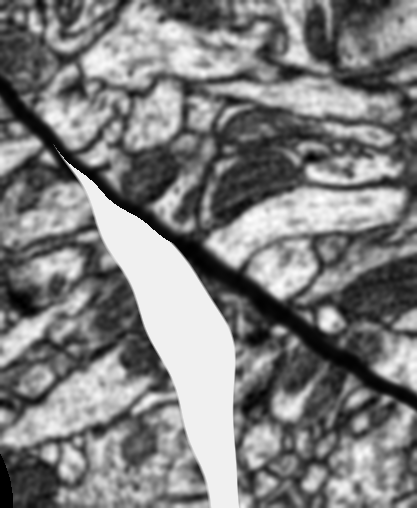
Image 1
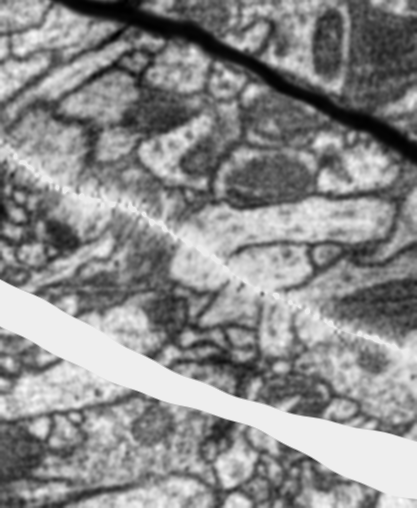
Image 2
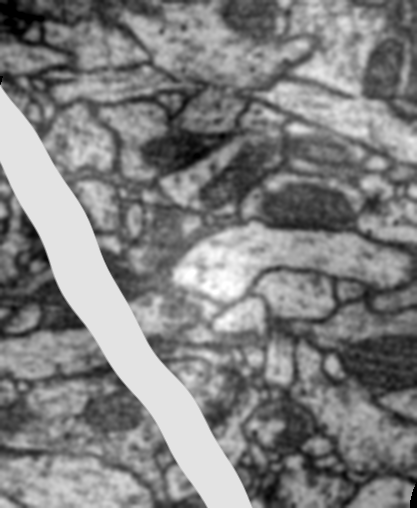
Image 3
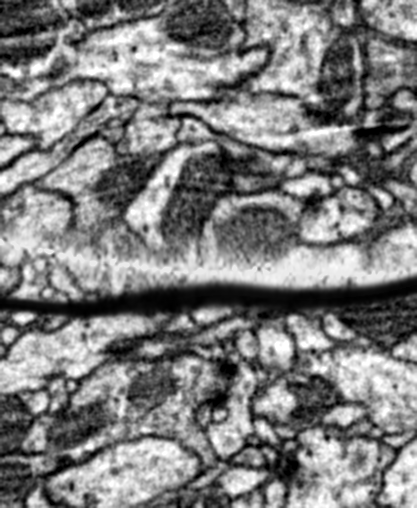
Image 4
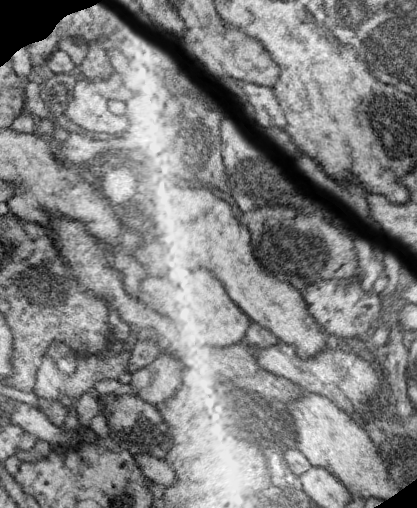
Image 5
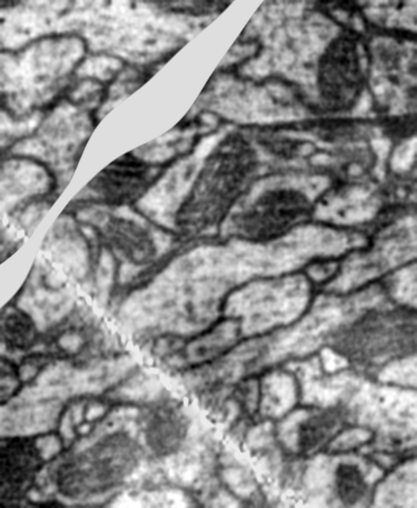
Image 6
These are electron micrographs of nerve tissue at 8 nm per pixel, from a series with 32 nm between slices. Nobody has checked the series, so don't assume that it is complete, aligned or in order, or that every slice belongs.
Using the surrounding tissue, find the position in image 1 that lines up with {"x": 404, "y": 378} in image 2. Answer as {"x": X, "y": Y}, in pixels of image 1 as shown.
{"x": 392, "y": 362}

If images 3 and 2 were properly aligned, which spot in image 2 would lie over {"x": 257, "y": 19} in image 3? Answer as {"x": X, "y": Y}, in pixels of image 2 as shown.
{"x": 209, "y": 10}

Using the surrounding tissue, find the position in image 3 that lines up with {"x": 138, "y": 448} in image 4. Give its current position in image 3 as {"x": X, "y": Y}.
{"x": 81, "y": 463}

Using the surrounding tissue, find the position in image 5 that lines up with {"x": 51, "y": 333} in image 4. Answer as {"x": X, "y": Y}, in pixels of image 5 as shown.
{"x": 43, "y": 161}

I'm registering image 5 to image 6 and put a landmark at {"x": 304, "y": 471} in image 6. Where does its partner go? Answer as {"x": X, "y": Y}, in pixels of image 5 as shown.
{"x": 109, "y": 450}

